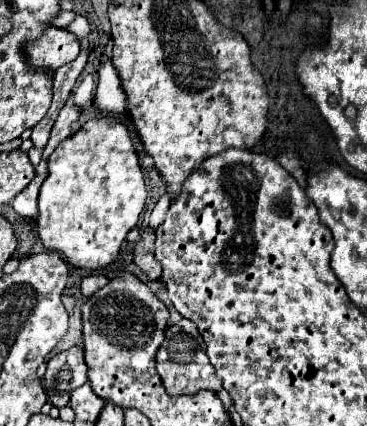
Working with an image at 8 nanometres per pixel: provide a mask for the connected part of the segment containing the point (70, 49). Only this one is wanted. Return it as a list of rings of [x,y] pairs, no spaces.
[[[49,27],[41,39],[27,47],[27,55],[35,67],[47,67],[55,73],[79,55],[79,39],[63,27]]]

